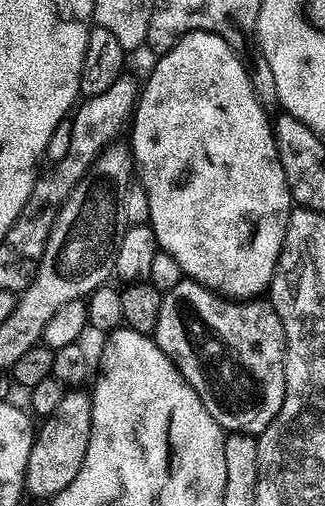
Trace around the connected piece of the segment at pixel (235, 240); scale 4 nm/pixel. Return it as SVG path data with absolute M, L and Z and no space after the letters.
M190 32L187 36L178 37L167 52L159 55L156 66L145 79L146 85L144 83L141 85L140 95L132 113L132 123L128 128L128 131L130 130L128 144L134 153L137 179L148 194L148 206L150 207L148 223L156 234L159 249L172 254L172 258L176 258L176 262L180 262L183 273L189 279L202 284L219 296L233 301L252 301L261 297L270 287L278 259L282 253L282 243L292 211L292 201L288 182L284 178L284 166L280 166L280 158L276 150L271 117L266 117L269 116L267 109L262 107L262 103L252 90L252 82L248 78L246 67L242 65L242 57L236 55L232 46L228 46L228 42L224 42L224 38L220 38L216 34Z

